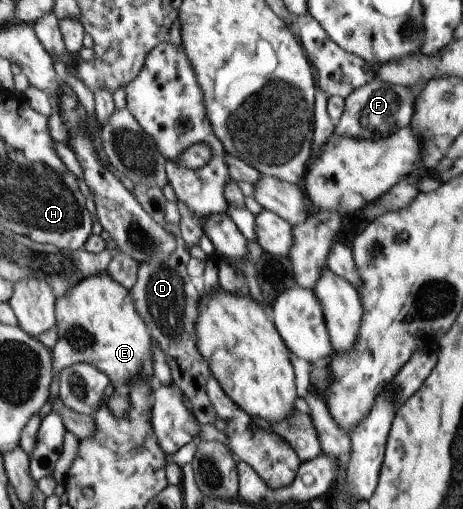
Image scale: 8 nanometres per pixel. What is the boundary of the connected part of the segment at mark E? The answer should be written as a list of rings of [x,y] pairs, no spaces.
[[[105,270],[100,271],[99,273],[81,278],[78,283],[75,282],[71,287],[67,288],[67,291],[60,296],[57,296],[54,298],[54,327],[56,329],[56,336],[58,337],[56,339],[55,345],[50,349],[50,356],[52,357],[52,365],[51,367],[51,379],[49,389],[49,399],[44,403],[42,408],[40,409],[39,413],[41,415],[45,416],[48,414],[50,409],[50,399],[54,398],[58,395],[58,373],[62,372],[66,367],[69,367],[70,365],[73,365],[77,362],[85,362],[89,363],[89,365],[92,365],[95,367],[96,370],[102,371],[107,377],[109,384],[111,384],[111,387],[114,389],[117,387],[117,385],[121,385],[121,383],[126,384],[127,382],[130,382],[133,378],[136,378],[137,376],[149,376],[151,374],[150,371],[150,365],[151,365],[151,359],[152,354],[150,353],[150,345],[152,344],[152,338],[148,334],[148,331],[146,330],[145,324],[143,323],[143,320],[139,317],[139,314],[136,312],[136,309],[134,308],[132,299],[128,296],[128,290],[126,290],[122,285],[119,285]]]

